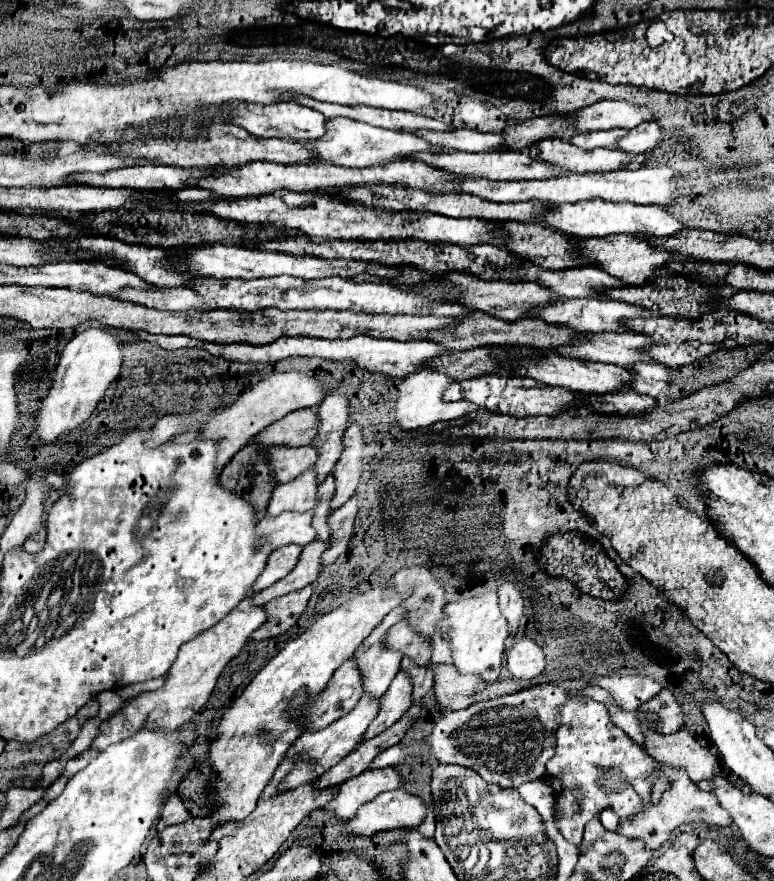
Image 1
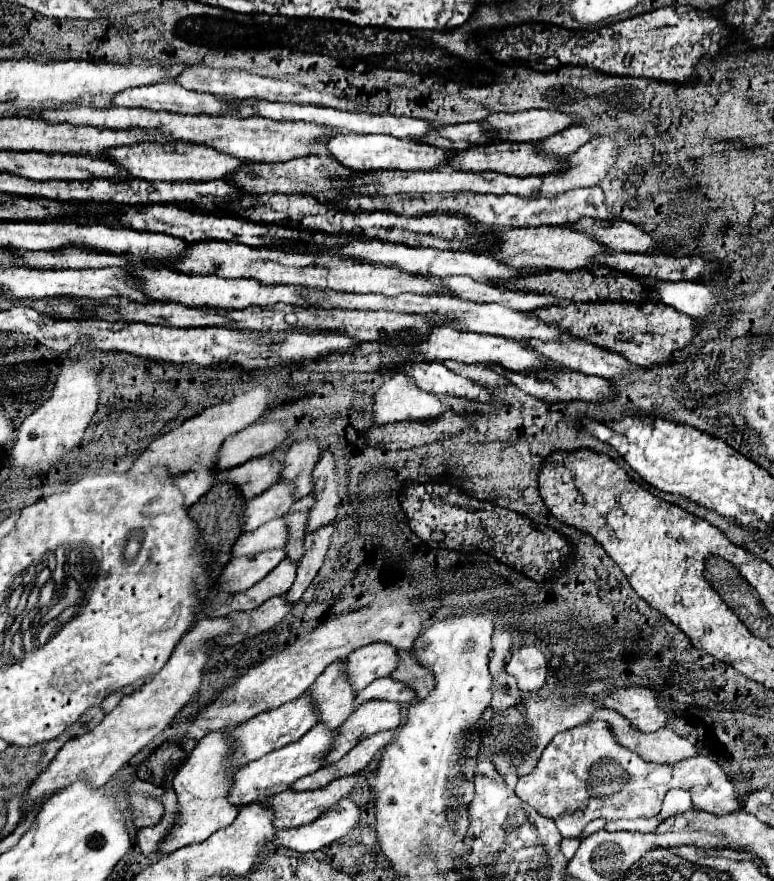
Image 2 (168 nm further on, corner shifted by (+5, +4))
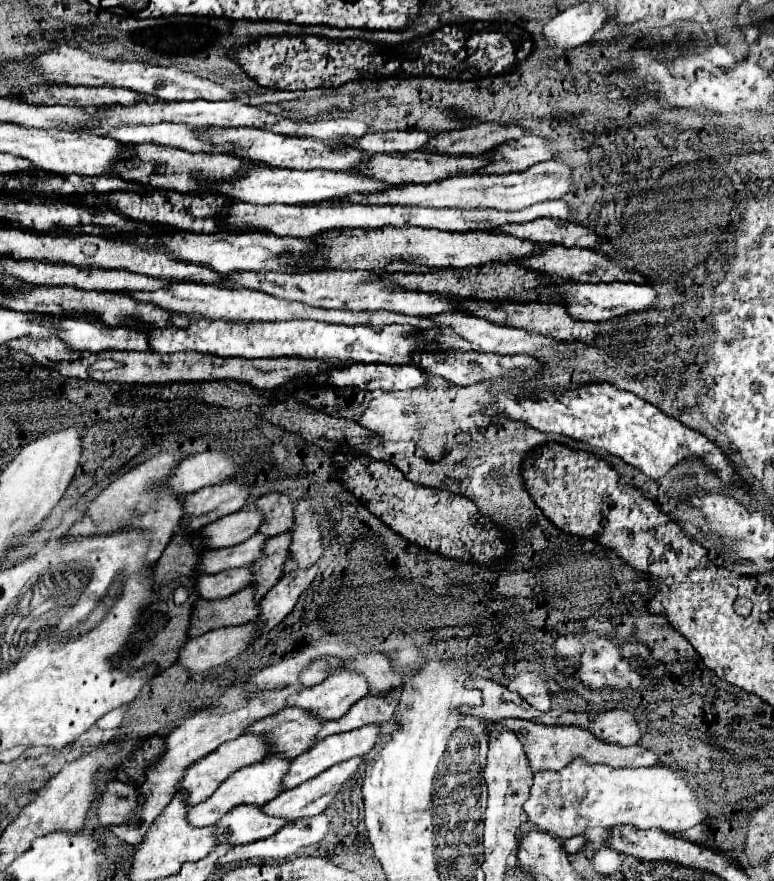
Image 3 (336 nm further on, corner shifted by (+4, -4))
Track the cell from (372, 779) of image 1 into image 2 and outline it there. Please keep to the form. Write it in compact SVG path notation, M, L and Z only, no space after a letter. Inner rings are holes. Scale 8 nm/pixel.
M357 772L351 776L337 778L317 790L307 790L307 792L289 790L277 796L269 796L269 800L257 800L257 802L273 804L277 812L281 812L281 816L277 816L277 828L297 828L297 826L315 822L331 806L347 798L347 794L351 794L361 780L363 780L363 774Z

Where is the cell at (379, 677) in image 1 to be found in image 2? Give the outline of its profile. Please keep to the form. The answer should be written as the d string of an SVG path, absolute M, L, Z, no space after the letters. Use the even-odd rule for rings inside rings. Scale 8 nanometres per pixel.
M339 658L333 664L329 664L311 686L311 692L317 700L317 706L321 708L319 722L341 726L353 714L353 704L357 696L347 676L345 658Z

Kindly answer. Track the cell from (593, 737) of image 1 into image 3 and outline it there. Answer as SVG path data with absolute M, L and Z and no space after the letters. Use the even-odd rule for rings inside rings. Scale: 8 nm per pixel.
M574 760L558 772L534 774L524 812L540 830L562 840L584 834L588 828L612 828L618 824L632 824L640 830L660 828L672 834L676 830L688 830L708 818L702 802L692 794L682 772L668 770L660 764L650 768L614 770L604 764L584 764L584 760Z

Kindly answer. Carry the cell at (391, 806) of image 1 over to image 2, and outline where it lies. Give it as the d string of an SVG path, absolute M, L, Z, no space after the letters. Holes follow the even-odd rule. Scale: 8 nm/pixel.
M345 798L341 800L341 804L333 806L331 812L325 812L325 816L321 816L321 820L315 820L313 824L293 830L279 830L277 840L273 842L277 846L285 846L297 852L315 852L353 832L359 826L361 814L363 808L351 798Z

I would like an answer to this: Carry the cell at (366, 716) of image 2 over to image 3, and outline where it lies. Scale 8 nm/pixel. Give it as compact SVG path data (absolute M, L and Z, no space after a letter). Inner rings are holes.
M364 726L364 728L358 728L358 730L350 730L346 734L334 734L326 740L316 742L310 750L302 752L300 756L296 756L290 762L290 768L288 768L286 776L282 778L282 790L292 790L292 788L300 786L302 782L306 782L310 778L316 778L320 772L332 768L334 764L340 764L340 762L350 760L354 756L364 756L364 754L372 752L376 742L378 742L378 732L380 732L380 726Z

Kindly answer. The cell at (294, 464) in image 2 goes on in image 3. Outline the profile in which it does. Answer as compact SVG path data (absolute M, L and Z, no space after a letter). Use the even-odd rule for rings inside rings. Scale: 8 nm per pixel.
M278 492L266 494L254 502L254 506L262 512L262 524L258 528L260 534L266 538L278 536L282 532L288 532L292 528L292 514L294 514L294 504Z

